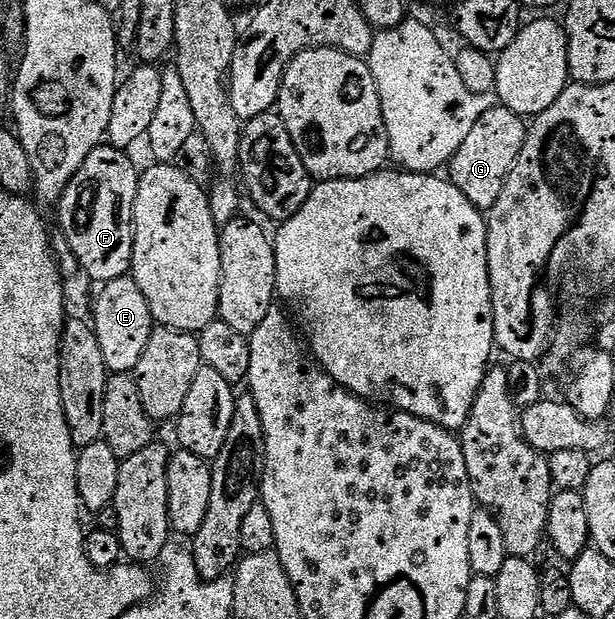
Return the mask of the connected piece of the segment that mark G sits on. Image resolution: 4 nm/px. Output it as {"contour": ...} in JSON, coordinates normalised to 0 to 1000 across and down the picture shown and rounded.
{"contour":[[[807,171],[805,176],[787,179],[779,194],[779,202],[763,216],[756,226],[756,236],[740,250],[738,258],[730,267],[730,291],[746,304],[750,313],[756,317],[780,339],[798,336],[818,317],[818,302],[824,297],[824,289],[831,284],[831,276],[837,271],[837,263],[844,258],[844,250],[859,237],[857,207],[852,189],[837,181],[829,181],[826,174]]]}

